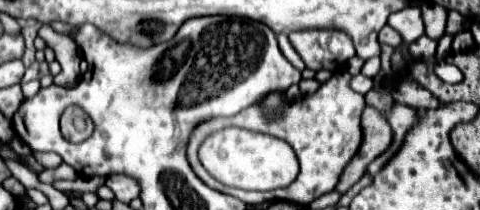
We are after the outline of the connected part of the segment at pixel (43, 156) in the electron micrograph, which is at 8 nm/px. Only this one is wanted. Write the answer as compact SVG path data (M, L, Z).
M31 152L31 156L43 166L43 168L57 168L61 164L61 158L55 152Z

